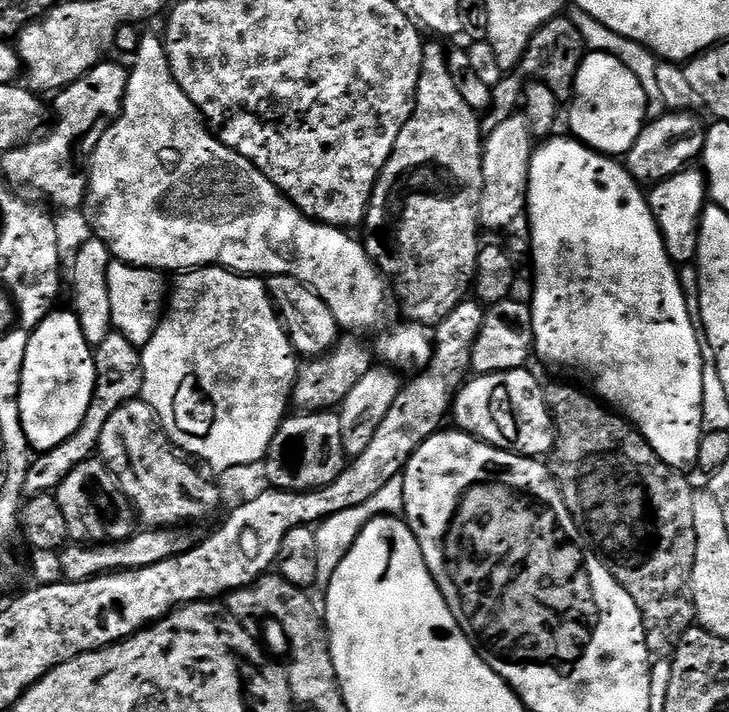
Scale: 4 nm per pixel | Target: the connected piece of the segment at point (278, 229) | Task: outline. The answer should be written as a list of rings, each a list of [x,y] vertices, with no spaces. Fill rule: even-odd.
[[[148,34],[141,35],[140,37],[140,45],[138,46],[134,59],[133,64],[130,64],[131,71],[128,73],[128,89],[126,90],[126,94],[124,95],[124,105],[122,106],[122,110],[120,111],[119,116],[116,117],[115,120],[109,124],[108,128],[104,133],[100,135],[99,140],[96,142],[96,147],[92,149],[90,153],[90,167],[87,169],[88,173],[88,195],[86,197],[86,204],[87,207],[96,208],[96,216],[94,215],[94,232],[95,235],[108,247],[108,251],[112,253],[113,257],[117,260],[121,260],[124,264],[129,264],[130,266],[138,266],[139,268],[154,268],[157,269],[165,274],[171,274],[171,272],[176,272],[175,274],[183,274],[185,272],[191,272],[193,268],[229,268],[232,272],[239,272],[242,276],[254,276],[257,278],[267,278],[270,276],[293,276],[295,280],[303,280],[305,284],[309,287],[312,287],[316,290],[316,293],[320,295],[322,298],[322,302],[326,302],[326,306],[330,306],[330,310],[334,314],[334,318],[337,322],[339,322],[341,329],[345,333],[348,334],[360,334],[356,332],[372,332],[375,330],[376,327],[379,326],[380,323],[383,322],[384,319],[388,316],[388,288],[390,292],[389,283],[386,281],[386,277],[383,272],[377,268],[376,264],[372,261],[372,257],[368,254],[368,249],[365,247],[363,243],[356,243],[356,242],[342,242],[339,244],[338,252],[334,253],[332,256],[332,240],[336,240],[339,236],[342,236],[341,229],[333,228],[330,224],[322,224],[315,220],[309,220],[307,216],[304,215],[303,212],[300,211],[299,208],[296,207],[295,204],[292,203],[288,197],[284,196],[279,190],[276,189],[274,186],[274,182],[270,182],[270,178],[266,178],[266,174],[262,174],[259,170],[250,163],[249,160],[246,158],[242,158],[238,155],[234,150],[230,150],[228,147],[223,144],[220,139],[216,135],[214,135],[209,128],[209,125],[206,123],[203,116],[200,115],[200,111],[196,109],[194,106],[194,102],[190,102],[190,98],[184,91],[182,90],[182,86],[178,86],[178,82],[174,78],[174,74],[172,73],[172,67],[170,66],[170,62],[168,61],[168,51],[164,49],[164,42],[163,39],[159,35],[156,36],[148,36]],[[372,291],[376,291],[373,294],[372,300],[376,304],[368,304],[363,308],[360,305],[360,299],[363,296],[368,296],[371,294]]]

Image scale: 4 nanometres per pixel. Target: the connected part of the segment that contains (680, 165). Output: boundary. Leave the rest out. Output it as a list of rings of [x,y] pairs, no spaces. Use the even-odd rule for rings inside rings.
[[[691,111],[671,112],[657,116],[645,127],[638,142],[626,157],[626,167],[637,184],[655,186],[663,184],[672,176],[685,171],[692,159],[699,157],[704,151],[706,124],[703,124]]]

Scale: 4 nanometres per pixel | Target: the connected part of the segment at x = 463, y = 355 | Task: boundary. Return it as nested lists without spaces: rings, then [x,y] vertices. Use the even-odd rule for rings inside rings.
[[[465,302],[459,304],[443,322],[435,325],[434,351],[426,371],[417,375],[420,377],[409,388],[407,385],[400,391],[394,406],[390,408],[390,414],[386,414],[386,418],[382,418],[382,426],[378,426],[370,446],[345,467],[343,474],[333,484],[314,492],[281,492],[271,488],[261,494],[259,498],[236,506],[233,509],[234,512],[214,534],[204,541],[200,540],[191,550],[152,566],[140,568],[138,592],[142,592],[144,598],[150,602],[150,619],[152,616],[155,616],[157,620],[164,619],[169,612],[175,611],[176,608],[183,607],[185,604],[212,600],[218,598],[216,596],[220,594],[224,596],[232,591],[255,584],[261,576],[269,573],[279,561],[282,542],[286,538],[286,534],[290,534],[290,530],[316,526],[321,521],[330,518],[331,515],[338,514],[339,511],[361,506],[368,499],[373,498],[374,494],[378,494],[395,475],[403,473],[408,460],[416,453],[418,446],[422,446],[422,442],[429,440],[435,432],[441,431],[443,424],[440,423],[443,422],[444,415],[446,417],[449,415],[450,405],[453,403],[458,389],[465,383],[464,371],[467,373],[472,367],[472,348],[485,321],[485,309],[479,303]]]

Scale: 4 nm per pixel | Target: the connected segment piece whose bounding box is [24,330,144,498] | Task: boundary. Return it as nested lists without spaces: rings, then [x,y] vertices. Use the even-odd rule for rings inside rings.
[[[111,331],[108,337],[100,344],[95,345],[96,354],[96,389],[94,398],[90,404],[90,410],[75,434],[66,438],[62,446],[58,446],[49,452],[41,452],[28,465],[26,482],[24,483],[24,496],[46,496],[55,493],[56,489],[82,462],[93,459],[97,455],[102,430],[106,422],[110,422],[110,414],[118,410],[122,405],[129,404],[140,396],[142,390],[142,362],[140,361],[141,349],[132,345],[126,337],[118,331]]]

